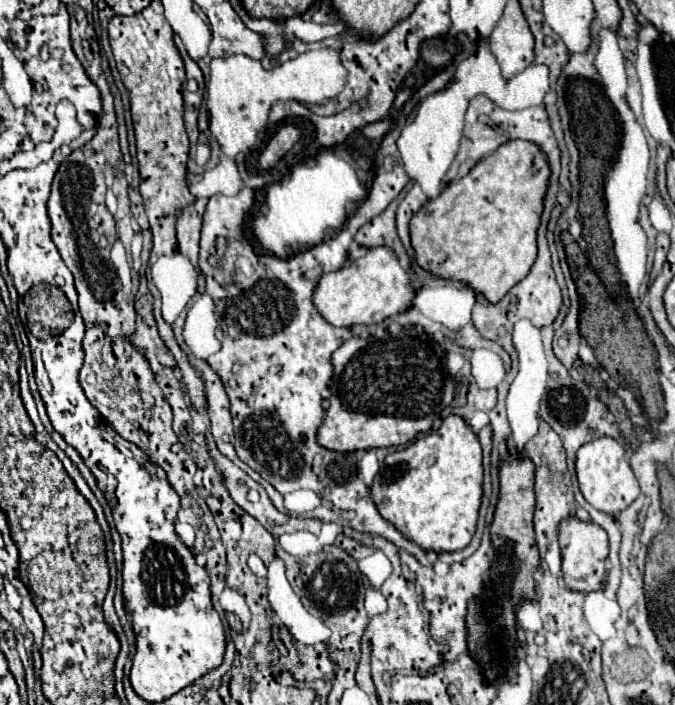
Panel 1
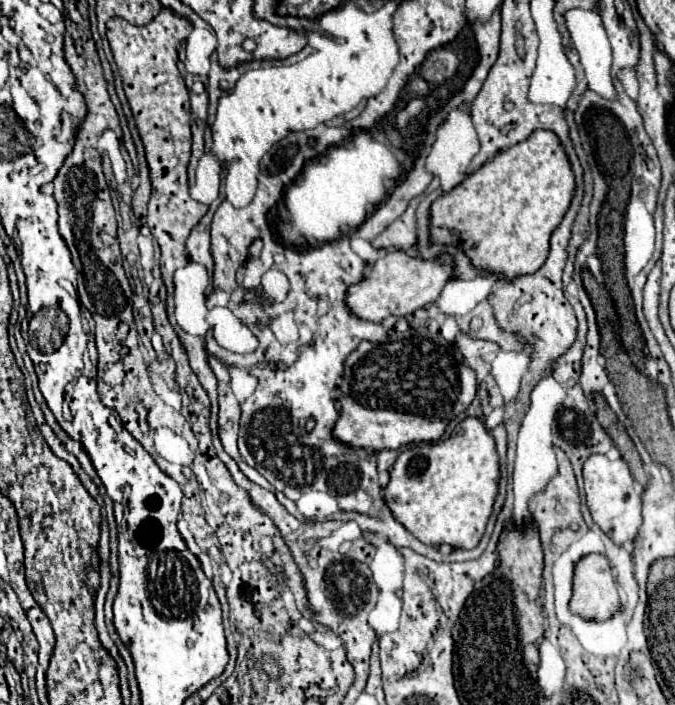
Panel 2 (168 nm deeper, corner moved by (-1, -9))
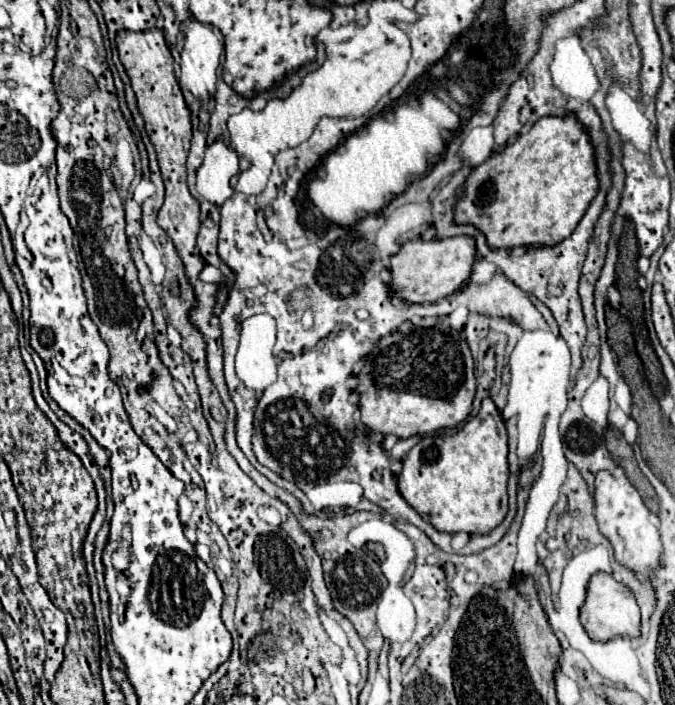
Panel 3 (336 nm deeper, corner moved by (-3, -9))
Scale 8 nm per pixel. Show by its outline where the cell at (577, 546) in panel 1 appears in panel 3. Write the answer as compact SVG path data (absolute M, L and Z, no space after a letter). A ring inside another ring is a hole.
M600 572L600 574L592 576L592 580L588 584L586 602L580 608L580 612L582 612L582 616L580 616L582 626L594 642L606 642L616 636L624 636L624 638L640 636L640 608L636 604L636 598L626 584L616 582L610 574Z

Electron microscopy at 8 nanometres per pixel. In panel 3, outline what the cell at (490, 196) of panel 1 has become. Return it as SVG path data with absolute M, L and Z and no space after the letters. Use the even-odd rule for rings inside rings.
M574 112L566 116L544 116L528 134L522 134L514 144L492 154L484 164L476 166L466 180L466 194L460 198L454 220L458 224L474 224L484 232L492 248L516 246L554 246L572 234L572 228L584 216L584 208L598 192L598 172L594 158L594 144L584 124Z

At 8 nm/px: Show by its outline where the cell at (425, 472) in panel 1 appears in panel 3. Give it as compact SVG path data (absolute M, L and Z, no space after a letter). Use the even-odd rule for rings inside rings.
M490 398L482 400L482 408L476 418L470 418L454 434L430 434L424 436L402 460L402 472L398 474L398 490L404 500L436 530L440 532L468 532L486 534L496 528L508 512L508 434L504 418Z

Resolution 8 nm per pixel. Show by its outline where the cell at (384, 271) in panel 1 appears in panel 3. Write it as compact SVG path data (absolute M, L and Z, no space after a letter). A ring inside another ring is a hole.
M454 236L444 240L410 240L396 256L390 258L390 274L394 286L400 288L400 296L408 302L436 302L456 292L472 272L476 262L476 240L470 236Z

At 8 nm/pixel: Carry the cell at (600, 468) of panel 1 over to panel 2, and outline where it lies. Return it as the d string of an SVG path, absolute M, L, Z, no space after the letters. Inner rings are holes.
M594 454L594 456L590 456L590 460L586 460L582 474L584 474L586 504L592 514L592 520L616 544L630 548L632 540L638 534L638 528L642 524L642 514L640 514L640 494L634 490L634 478L628 470L628 464L622 458L608 460L602 454Z

